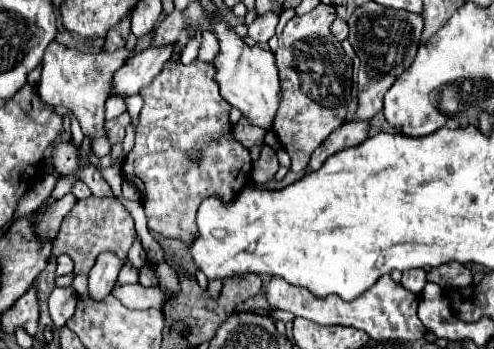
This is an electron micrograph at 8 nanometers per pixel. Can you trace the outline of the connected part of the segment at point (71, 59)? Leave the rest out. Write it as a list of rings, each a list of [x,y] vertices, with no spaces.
[[[52,41],[44,53],[44,67],[42,67],[42,81],[38,83],[38,95],[46,105],[62,105],[66,107],[80,123],[84,137],[90,139],[92,151],[98,157],[108,155],[110,143],[104,129],[104,103],[108,99],[108,83],[116,69],[120,69],[126,59],[134,55],[134,49],[118,49],[118,51],[100,51],[100,53],[76,53],[56,41]]]

